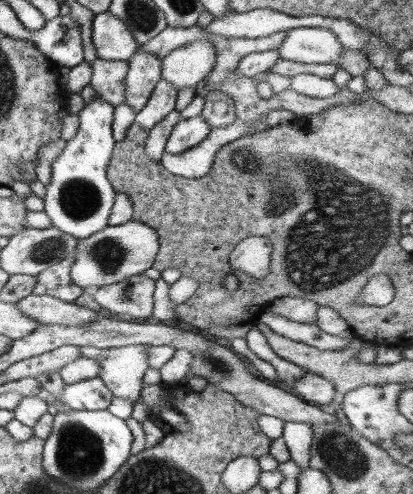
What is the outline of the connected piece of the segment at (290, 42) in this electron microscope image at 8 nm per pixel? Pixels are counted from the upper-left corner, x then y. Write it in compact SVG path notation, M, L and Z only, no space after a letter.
M297 28L285 34L277 51L282 60L292 60L302 64L338 64L343 48L344 46L338 42L338 37L325 28Z

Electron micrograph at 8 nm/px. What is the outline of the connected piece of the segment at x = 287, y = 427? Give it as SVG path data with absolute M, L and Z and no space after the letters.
M284 423L281 436L293 461L301 470L310 469L310 449L314 440L311 424Z

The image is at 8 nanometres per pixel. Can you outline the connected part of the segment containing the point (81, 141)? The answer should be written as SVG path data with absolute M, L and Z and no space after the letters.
M94 99L78 113L80 126L76 135L67 141L64 152L52 163L51 179L46 187L44 212L48 215L54 227L62 232L75 236L78 239L85 239L95 232L100 232L109 225L108 217L111 215L115 194L117 193L107 177L107 166L115 145L112 132L112 120L114 105L107 103L104 99Z

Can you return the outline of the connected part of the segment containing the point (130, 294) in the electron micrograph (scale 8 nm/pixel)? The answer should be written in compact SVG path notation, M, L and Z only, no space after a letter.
M143 274L91 291L94 300L112 315L146 320L153 316L155 280Z

